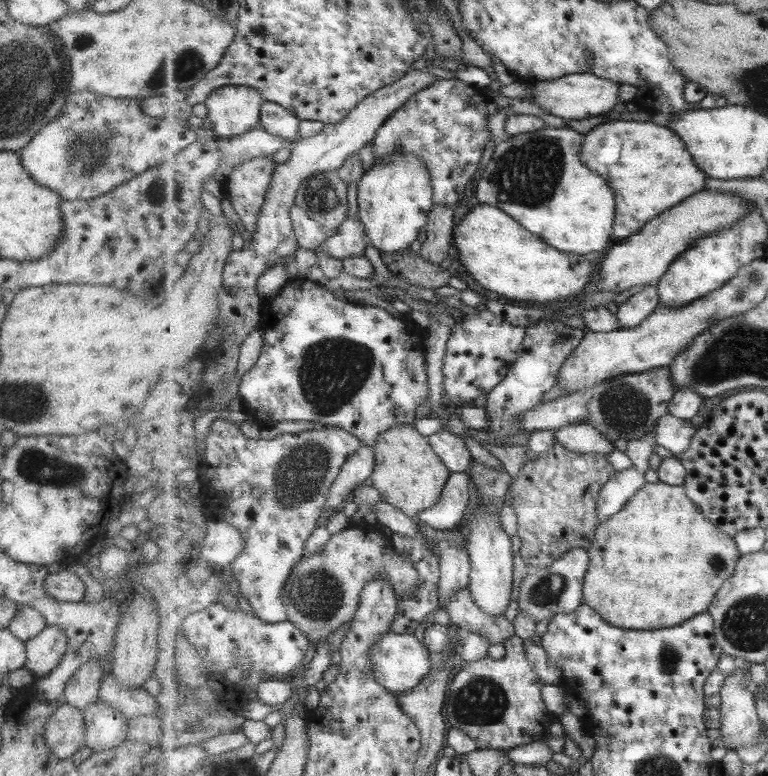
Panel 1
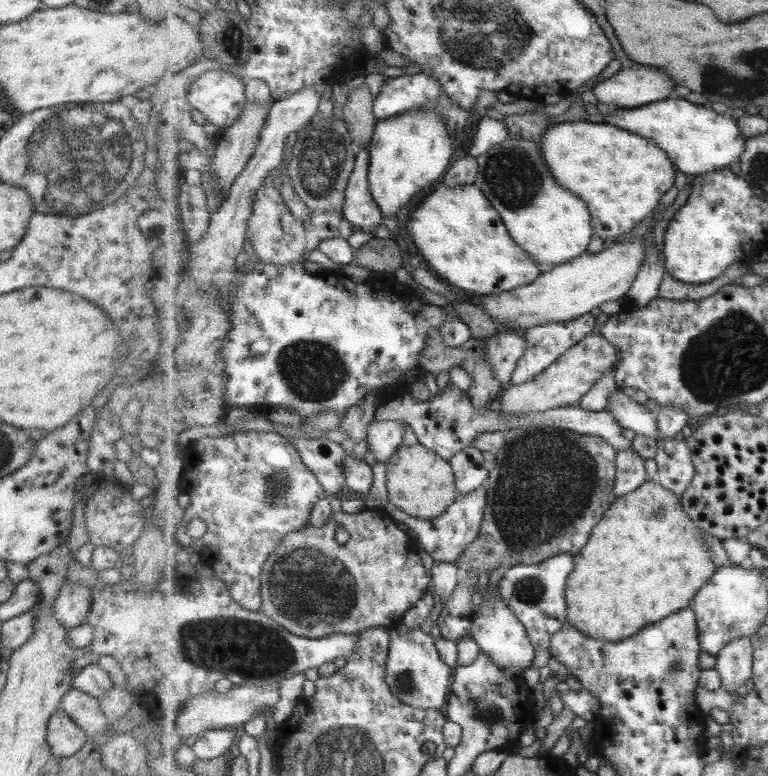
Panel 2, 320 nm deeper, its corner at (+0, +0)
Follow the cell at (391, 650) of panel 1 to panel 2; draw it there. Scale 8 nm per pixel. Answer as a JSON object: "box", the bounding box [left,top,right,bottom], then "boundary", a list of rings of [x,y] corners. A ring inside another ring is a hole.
{"box":[386,623,455,710],"boundary":[[[404,623],[396,624],[391,630],[390,653],[386,681],[401,702],[418,709],[444,710],[452,688],[451,674],[455,670],[444,661],[436,645],[436,639],[425,634],[420,627],[413,628]]]}

